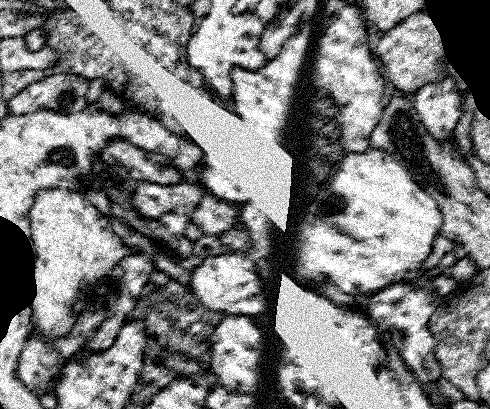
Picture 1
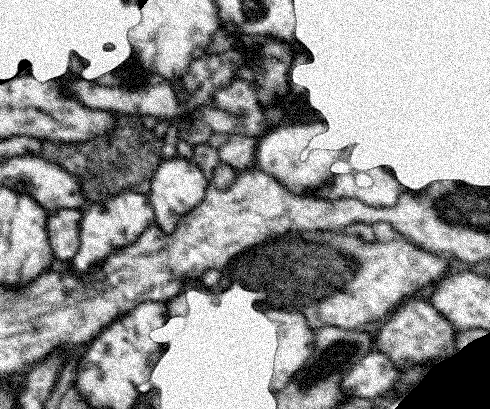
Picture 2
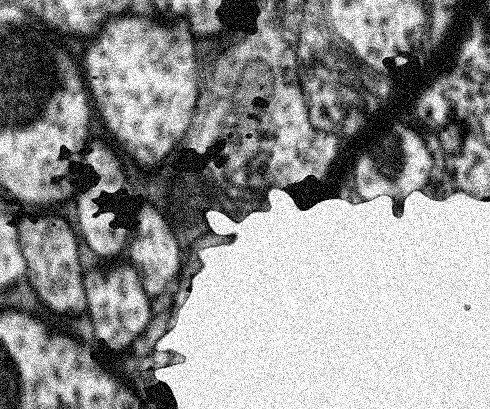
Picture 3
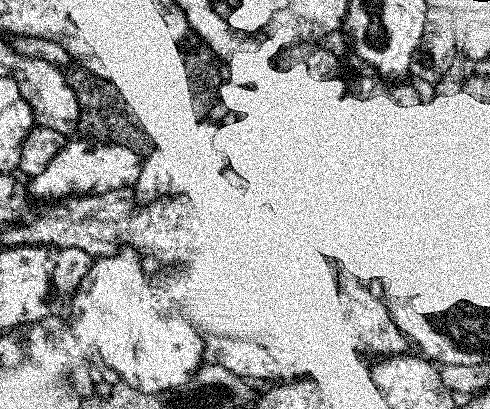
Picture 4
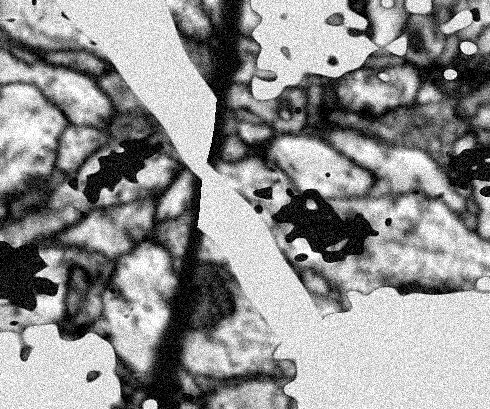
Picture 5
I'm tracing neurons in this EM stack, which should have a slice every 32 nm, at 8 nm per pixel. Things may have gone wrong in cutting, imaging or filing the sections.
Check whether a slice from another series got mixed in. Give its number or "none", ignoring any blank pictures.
3

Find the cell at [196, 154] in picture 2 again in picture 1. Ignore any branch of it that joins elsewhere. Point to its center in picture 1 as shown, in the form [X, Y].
[207, 246]

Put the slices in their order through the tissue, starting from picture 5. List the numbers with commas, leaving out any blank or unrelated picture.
5, 4, 2, 1

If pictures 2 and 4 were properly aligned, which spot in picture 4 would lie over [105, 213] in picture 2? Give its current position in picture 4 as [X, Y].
[90, 154]

